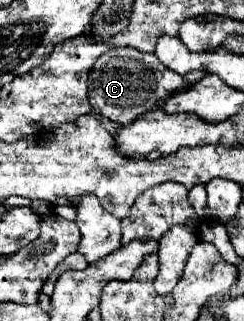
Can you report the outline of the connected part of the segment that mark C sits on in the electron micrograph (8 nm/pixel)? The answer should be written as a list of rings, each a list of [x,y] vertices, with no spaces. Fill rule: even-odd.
[[[127,47],[111,49],[103,57],[99,57],[89,79],[89,103],[101,117],[107,117],[117,125],[129,125],[133,117],[151,111],[159,99],[181,87],[183,81],[179,73],[165,69],[165,65],[161,65],[161,61],[157,61],[153,53],[141,53]]]

